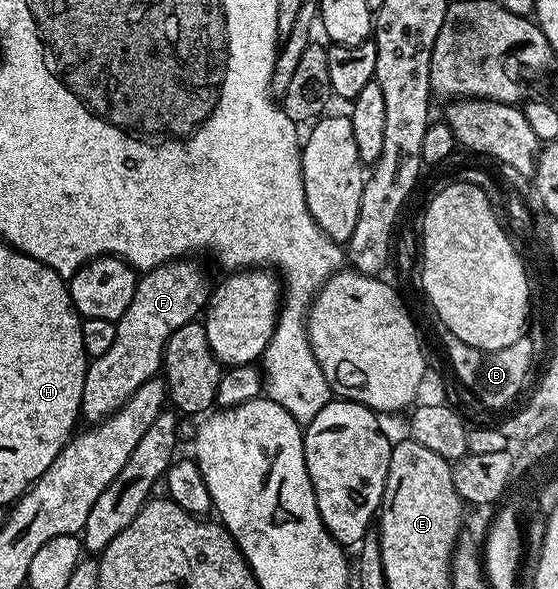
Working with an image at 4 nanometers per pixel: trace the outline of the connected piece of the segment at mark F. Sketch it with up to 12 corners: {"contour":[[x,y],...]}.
{"contour":[[195,260],[136,281],[79,409],[98,424],[160,373],[165,344],[204,313]]}

